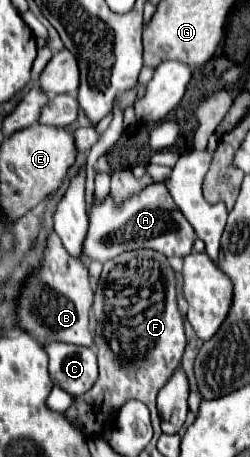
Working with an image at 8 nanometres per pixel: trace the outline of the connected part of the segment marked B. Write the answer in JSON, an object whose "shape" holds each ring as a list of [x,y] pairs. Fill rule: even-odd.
{"shape":[[[54,233],[48,239],[48,251],[42,269],[28,279],[26,289],[18,299],[20,327],[24,327],[30,335],[34,335],[34,339],[38,339],[38,343],[42,345],[50,341],[62,341],[92,347],[94,335],[88,329],[92,303],[94,303],[94,289],[90,287],[86,265],[78,263],[76,259],[70,259],[58,235]]]}

